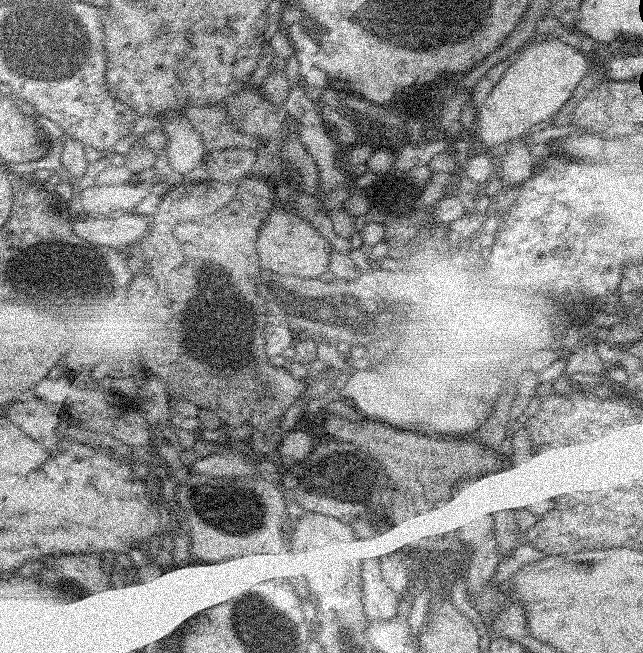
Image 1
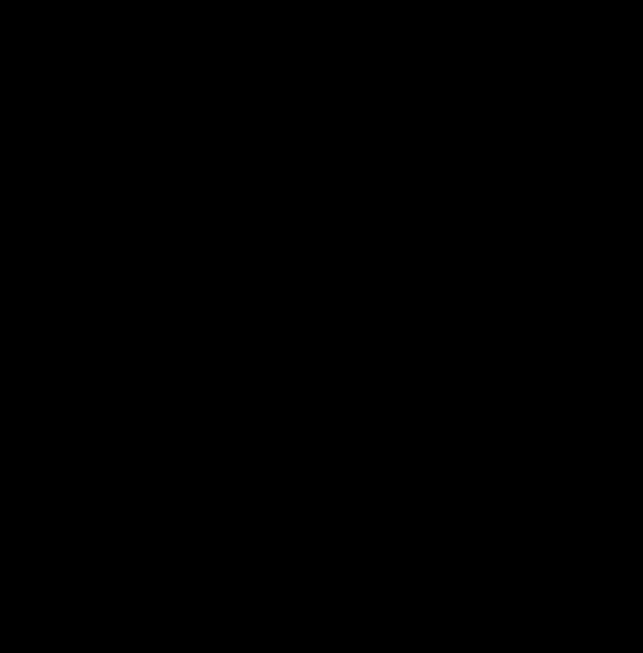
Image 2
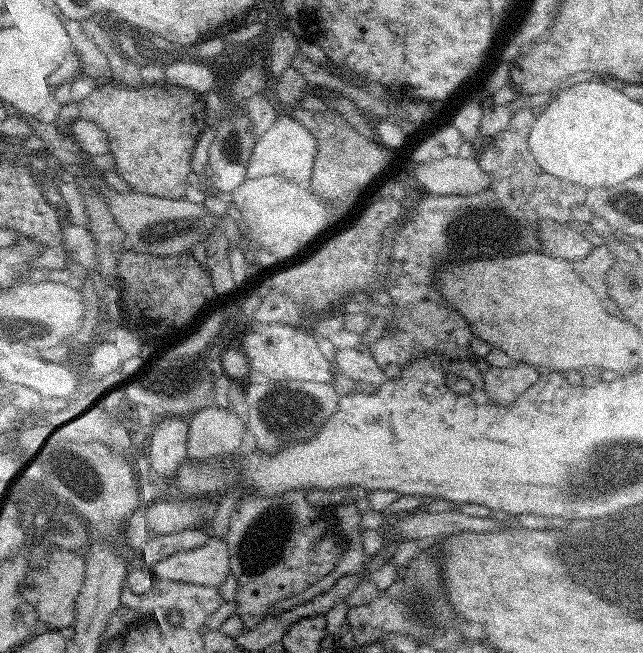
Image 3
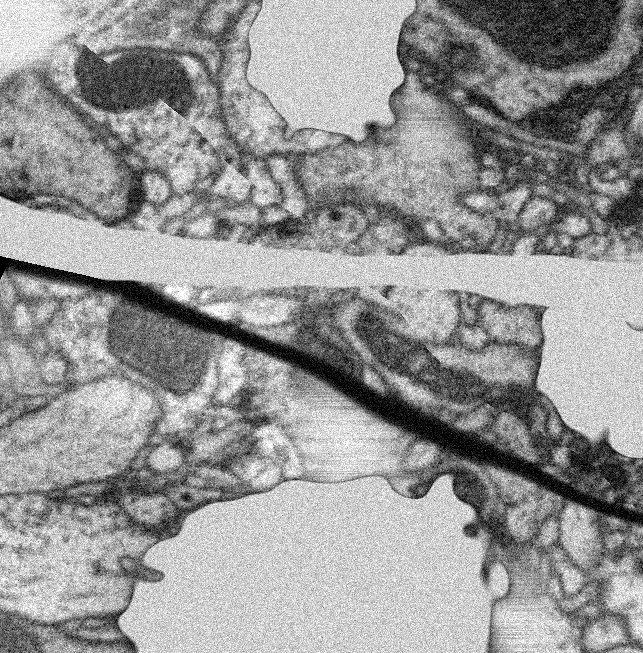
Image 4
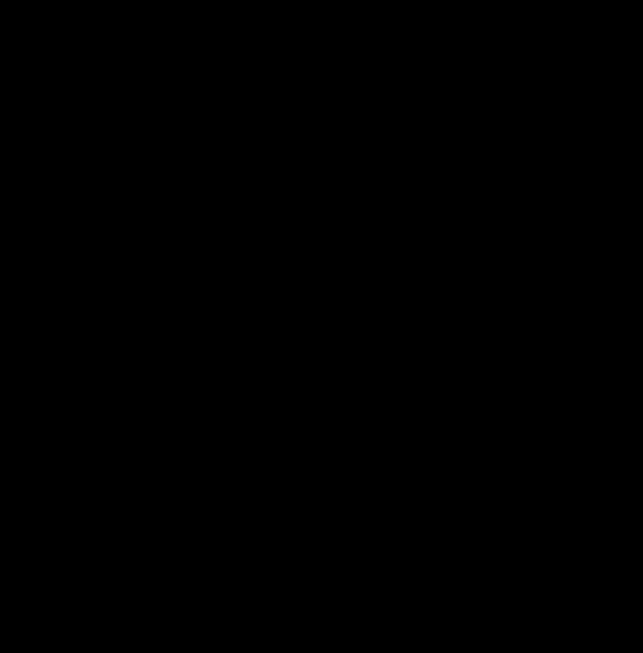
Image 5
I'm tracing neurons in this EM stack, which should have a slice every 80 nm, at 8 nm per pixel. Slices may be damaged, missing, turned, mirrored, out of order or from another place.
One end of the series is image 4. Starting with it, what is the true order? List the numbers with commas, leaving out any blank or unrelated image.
4, 1, 3

